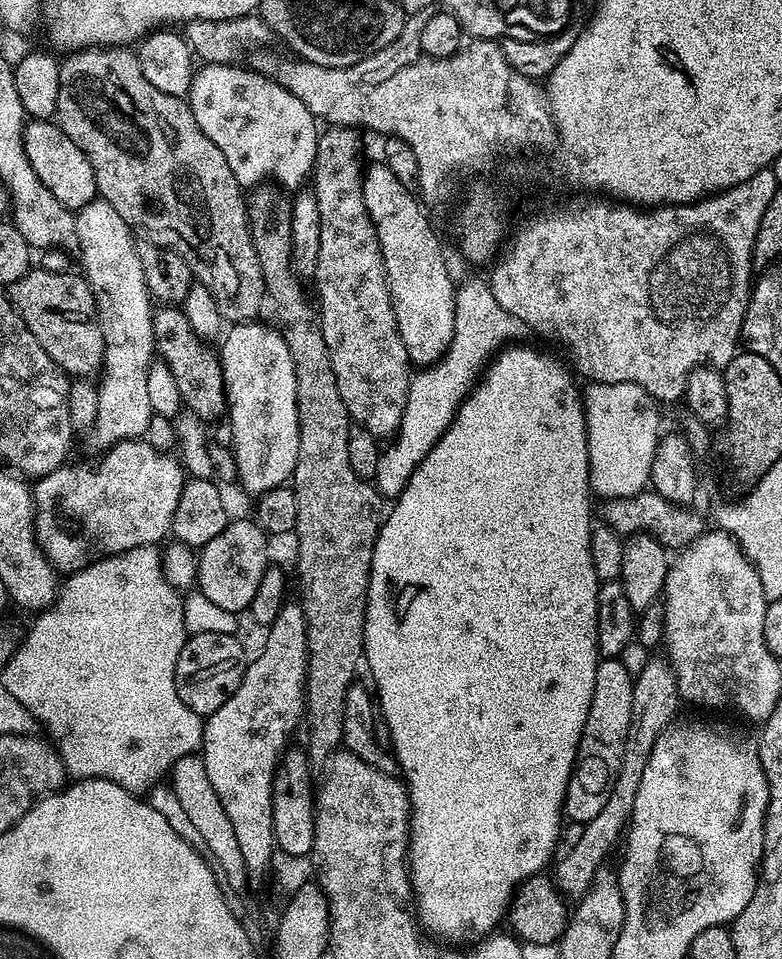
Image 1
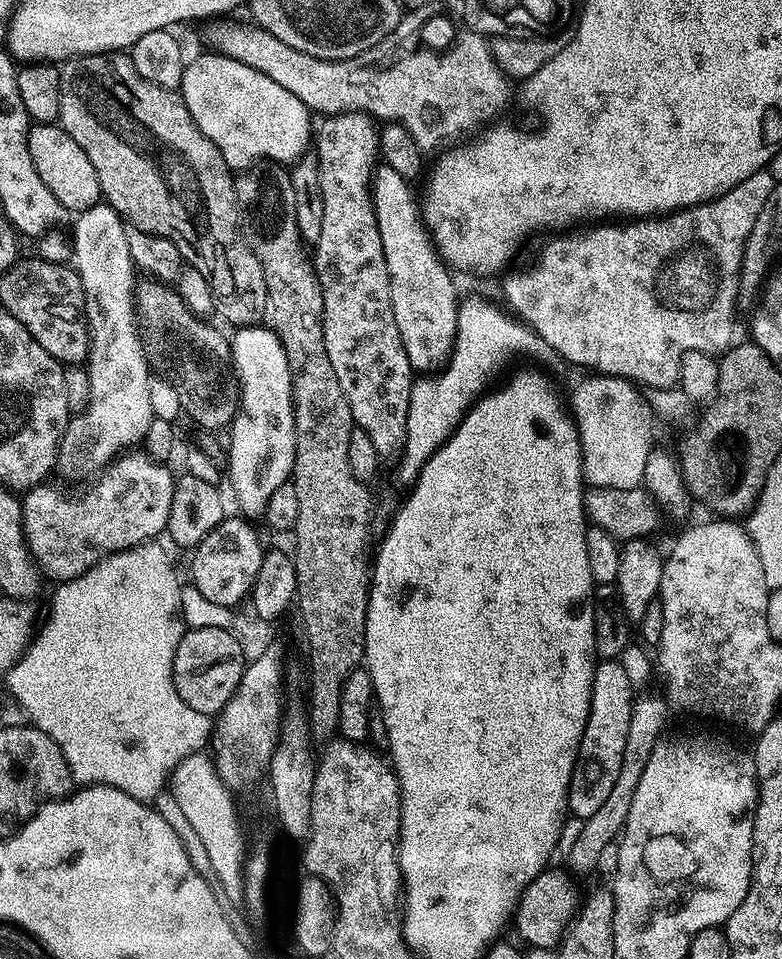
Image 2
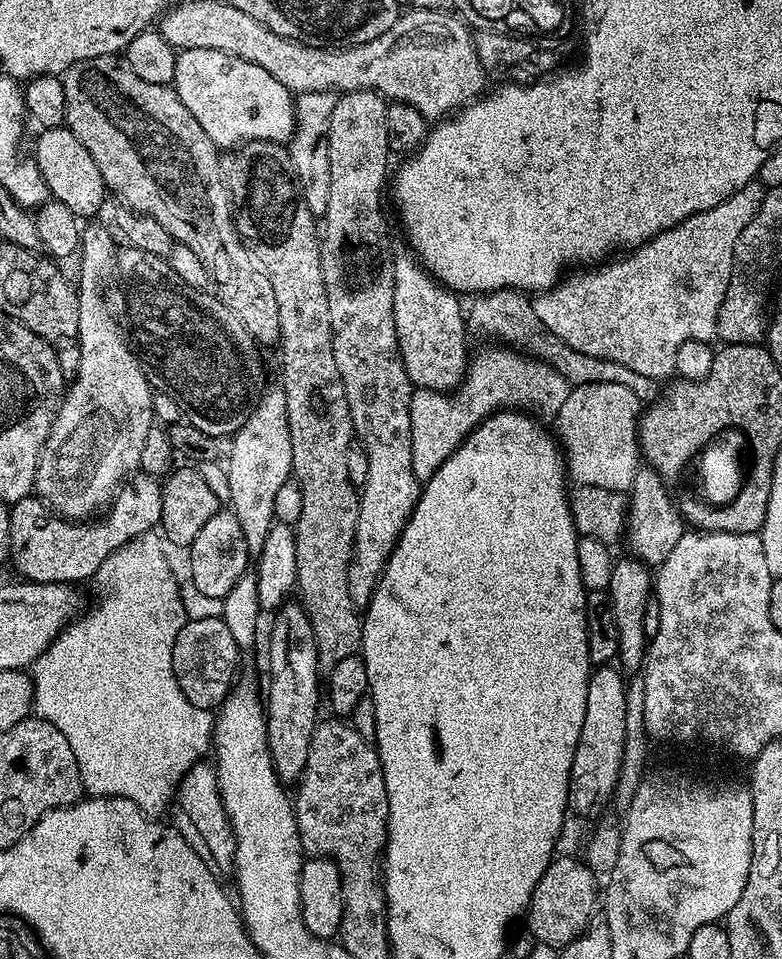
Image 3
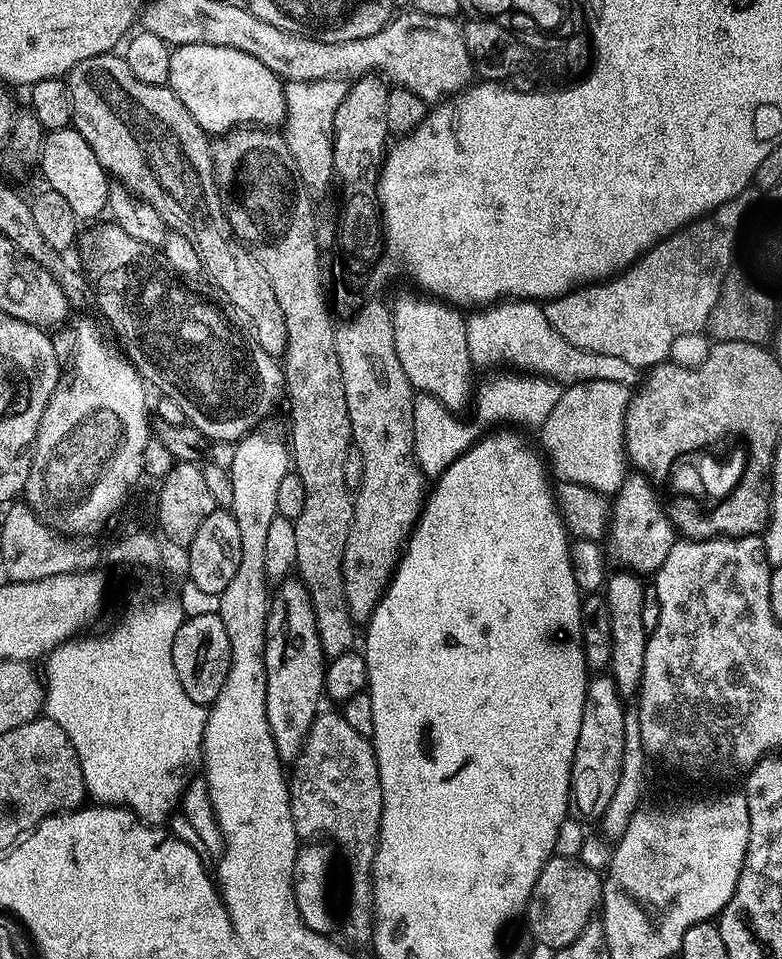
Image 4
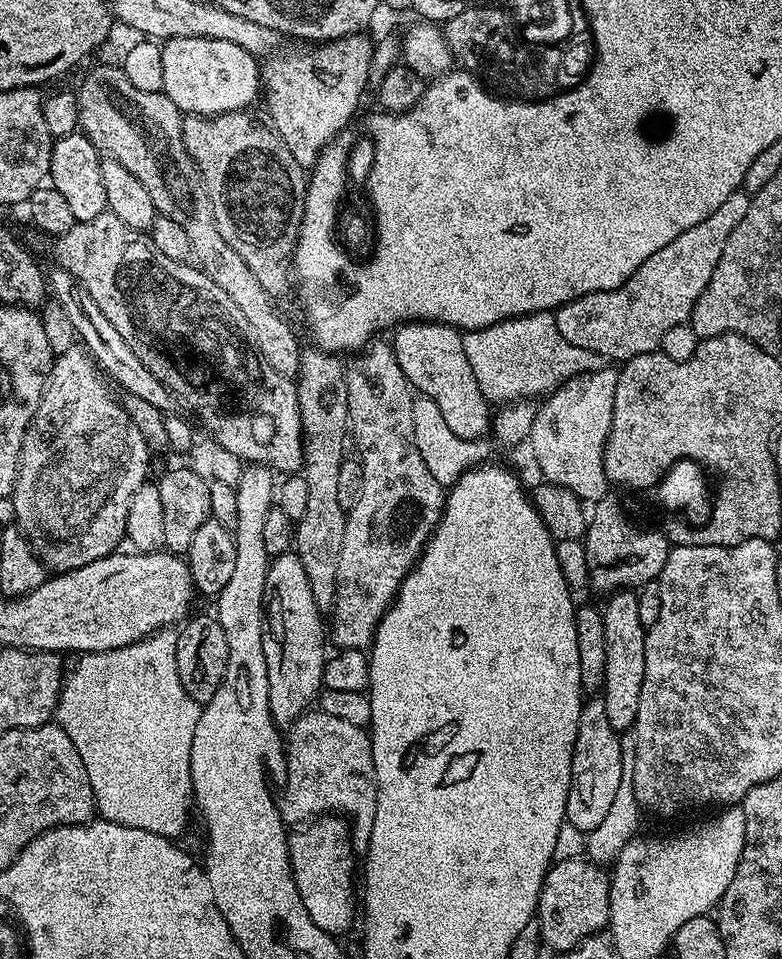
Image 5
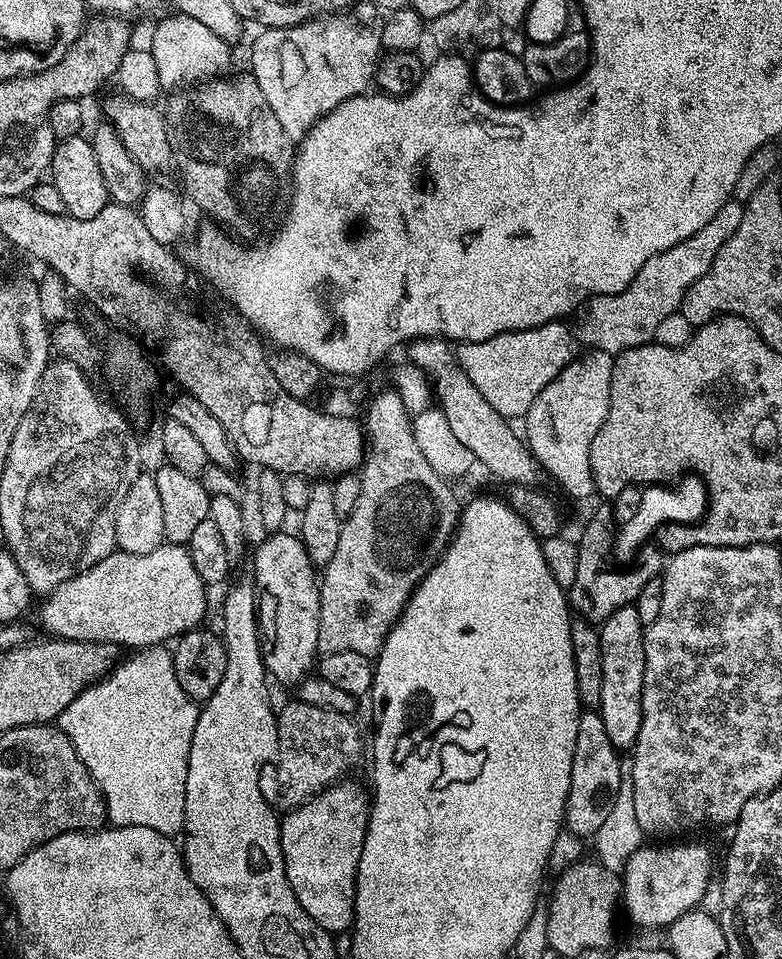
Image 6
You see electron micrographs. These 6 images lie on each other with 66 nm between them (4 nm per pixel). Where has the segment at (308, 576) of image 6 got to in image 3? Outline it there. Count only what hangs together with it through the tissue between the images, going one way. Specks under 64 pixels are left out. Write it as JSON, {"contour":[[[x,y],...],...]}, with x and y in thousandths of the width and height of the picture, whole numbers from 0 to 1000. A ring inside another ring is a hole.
{"contour":[[[364,628],[350,638],[350,645],[348,648],[348,659],[343,663],[340,670],[340,677],[343,677],[343,722],[340,717],[340,746],[343,748],[343,777],[345,778],[345,786],[348,787],[348,794],[350,795],[350,803],[353,804],[353,810],[357,811],[358,816],[364,820],[373,820],[382,814],[385,807],[389,805],[391,799],[391,790],[396,786],[396,774],[399,773],[399,766],[404,760],[407,754],[407,746],[404,741],[408,740],[409,734],[412,738],[412,698],[409,696],[409,687],[407,686],[407,674],[402,669],[402,657],[396,653],[396,644],[389,631],[384,628]]]}

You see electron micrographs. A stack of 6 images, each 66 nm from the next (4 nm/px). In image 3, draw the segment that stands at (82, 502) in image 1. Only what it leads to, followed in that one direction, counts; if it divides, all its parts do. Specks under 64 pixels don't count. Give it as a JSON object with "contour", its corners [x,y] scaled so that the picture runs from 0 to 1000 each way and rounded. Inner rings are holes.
{"contour":[[[179,494],[168,505],[169,509],[159,507],[150,512],[132,537],[111,544],[83,542],[63,534],[45,516],[28,519],[14,527],[10,535],[10,578],[13,588],[20,591],[20,596],[26,600],[22,602],[42,609],[96,610],[97,605],[107,605],[111,601],[113,604],[121,602],[130,586],[136,586],[136,582],[141,582],[146,574],[161,569],[161,565],[182,557],[196,554],[203,547],[207,536],[206,502]]]}

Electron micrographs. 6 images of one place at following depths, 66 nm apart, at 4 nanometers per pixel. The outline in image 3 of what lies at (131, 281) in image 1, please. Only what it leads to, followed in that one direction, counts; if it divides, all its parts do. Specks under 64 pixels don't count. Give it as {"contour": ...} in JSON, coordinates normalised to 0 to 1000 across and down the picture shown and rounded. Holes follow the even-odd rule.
{"contour":[[[123,231],[111,233],[115,235],[110,234],[104,239],[104,254],[100,262],[101,269],[104,268],[102,296],[100,295],[102,317],[100,344],[96,350],[102,361],[100,390],[96,396],[86,401],[79,413],[82,418],[78,419],[73,430],[70,426],[66,434],[66,443],[56,468],[51,470],[51,481],[46,487],[43,510],[46,520],[52,521],[63,534],[93,544],[111,543],[121,539],[134,528],[142,527],[155,506],[178,489],[187,453],[197,443],[194,433],[197,406],[189,399],[189,392],[184,389],[155,335],[152,333],[148,335],[143,331],[143,325],[133,314],[133,291],[137,290],[142,279],[145,283],[151,259],[150,255],[146,257],[146,250],[136,237],[118,233]]]}

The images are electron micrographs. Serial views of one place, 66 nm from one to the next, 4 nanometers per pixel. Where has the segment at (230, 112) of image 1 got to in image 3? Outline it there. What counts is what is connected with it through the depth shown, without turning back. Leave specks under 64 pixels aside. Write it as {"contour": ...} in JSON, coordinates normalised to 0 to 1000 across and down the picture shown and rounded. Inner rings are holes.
{"contour":[[[234,51],[225,59],[223,91],[238,115],[253,123],[253,131],[258,131],[258,136],[263,136],[263,140],[269,140],[271,147],[283,155],[295,156],[320,146],[349,146],[353,150],[363,150],[372,146],[373,139],[379,137],[375,97],[361,90],[350,77],[340,77],[335,69],[325,69],[325,65],[315,65],[284,52]]]}

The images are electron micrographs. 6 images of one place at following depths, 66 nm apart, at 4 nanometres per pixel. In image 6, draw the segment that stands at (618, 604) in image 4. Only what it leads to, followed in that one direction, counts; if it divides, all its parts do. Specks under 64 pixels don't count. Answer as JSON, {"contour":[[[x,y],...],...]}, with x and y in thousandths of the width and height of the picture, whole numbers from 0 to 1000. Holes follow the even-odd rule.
{"contour":[[[802,630],[767,652],[770,669],[770,724],[765,741],[775,756],[775,766],[790,782],[807,781],[821,757],[821,711],[826,699],[824,657],[826,652],[816,644],[812,630]]]}

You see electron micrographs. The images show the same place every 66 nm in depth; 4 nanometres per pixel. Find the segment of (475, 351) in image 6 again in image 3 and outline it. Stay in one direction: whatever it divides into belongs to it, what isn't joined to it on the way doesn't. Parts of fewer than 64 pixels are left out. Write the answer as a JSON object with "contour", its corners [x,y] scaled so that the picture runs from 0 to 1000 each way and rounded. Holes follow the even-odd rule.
{"contour":[[[646,302],[642,304],[627,304],[614,310],[601,321],[600,341],[607,345],[615,344],[621,350],[630,350],[634,357],[645,361],[653,361],[660,365],[669,365],[674,370],[696,376],[719,394],[726,396],[728,401],[758,400],[760,398],[785,398],[790,403],[801,403],[801,407],[811,407],[811,411],[821,419],[839,417],[847,411],[843,397],[831,394],[826,390],[815,390],[806,386],[806,382],[795,382],[795,377],[780,377],[775,373],[760,373],[757,369],[744,369],[742,365],[734,365],[724,361],[708,348],[696,345],[696,340],[688,327],[683,327],[680,313],[669,304]]]}

